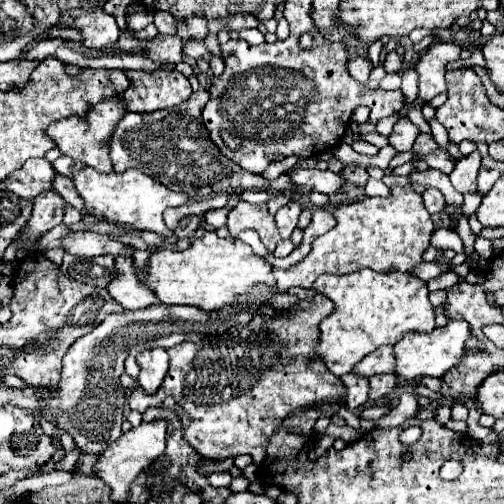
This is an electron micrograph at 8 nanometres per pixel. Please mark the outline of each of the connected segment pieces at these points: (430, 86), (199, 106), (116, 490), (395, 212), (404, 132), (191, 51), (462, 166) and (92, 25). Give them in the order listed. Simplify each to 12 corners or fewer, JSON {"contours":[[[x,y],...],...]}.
{"contours":[[[434,42],[418,60],[418,98],[446,90],[444,72],[460,58],[454,42]],[[208,92],[172,110],[126,112],[114,172],[140,170],[190,198],[298,190],[218,150],[202,122]],[[166,420],[130,428],[94,468],[128,500],[130,484],[164,454]],[[410,186],[334,210],[278,290],[358,268],[410,272],[434,224]],[[400,116],[388,140],[398,152],[408,152],[420,130]],[[190,39],[183,45],[184,57],[195,60],[212,57],[204,42]],[[480,154],[456,162],[449,178],[460,194],[476,192]],[[104,10],[62,12],[84,36],[82,44],[102,48],[122,32]]]}

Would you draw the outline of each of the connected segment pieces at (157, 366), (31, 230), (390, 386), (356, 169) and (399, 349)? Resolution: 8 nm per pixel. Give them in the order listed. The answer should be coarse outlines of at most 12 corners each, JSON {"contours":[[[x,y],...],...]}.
{"contours":[[[164,348],[146,350],[136,360],[138,384],[154,394],[168,374]],[[54,188],[36,196],[28,240],[62,224],[66,200]],[[396,374],[370,378],[370,400],[388,396],[398,386]],[[344,166],[342,174],[348,182],[364,186],[366,168]],[[452,320],[408,332],[394,346],[396,374],[440,378],[466,358],[472,332]]]}

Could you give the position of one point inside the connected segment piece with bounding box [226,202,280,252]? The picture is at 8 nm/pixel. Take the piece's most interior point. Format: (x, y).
(256, 216)

